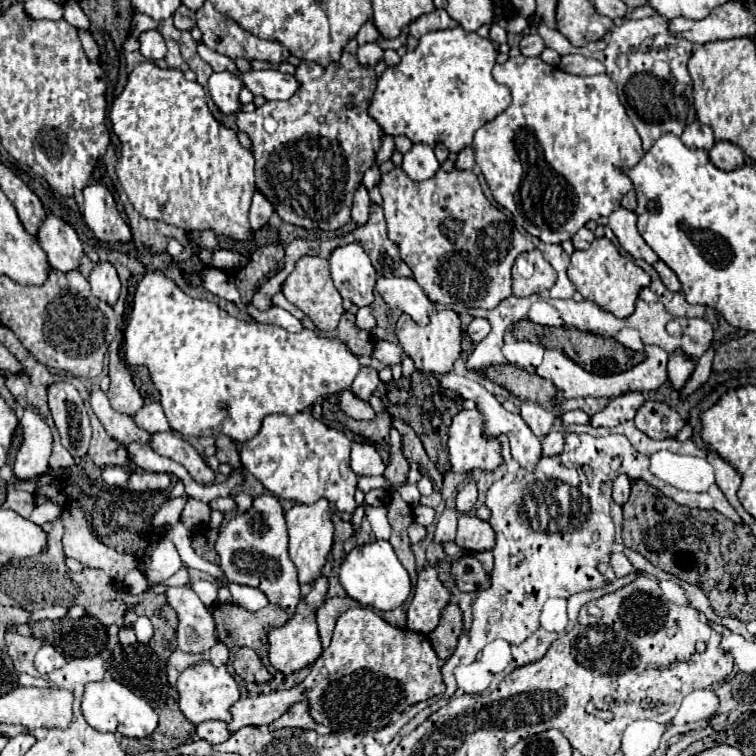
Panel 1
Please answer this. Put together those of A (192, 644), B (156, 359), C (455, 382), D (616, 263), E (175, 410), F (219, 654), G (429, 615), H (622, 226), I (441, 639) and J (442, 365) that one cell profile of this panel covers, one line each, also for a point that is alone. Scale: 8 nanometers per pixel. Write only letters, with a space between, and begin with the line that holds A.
A
B E
C
D
F
G
H
I
J

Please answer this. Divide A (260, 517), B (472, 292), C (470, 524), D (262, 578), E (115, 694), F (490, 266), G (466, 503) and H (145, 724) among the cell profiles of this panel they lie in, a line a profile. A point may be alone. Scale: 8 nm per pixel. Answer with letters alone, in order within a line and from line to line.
A D
B F
C
E H
G

